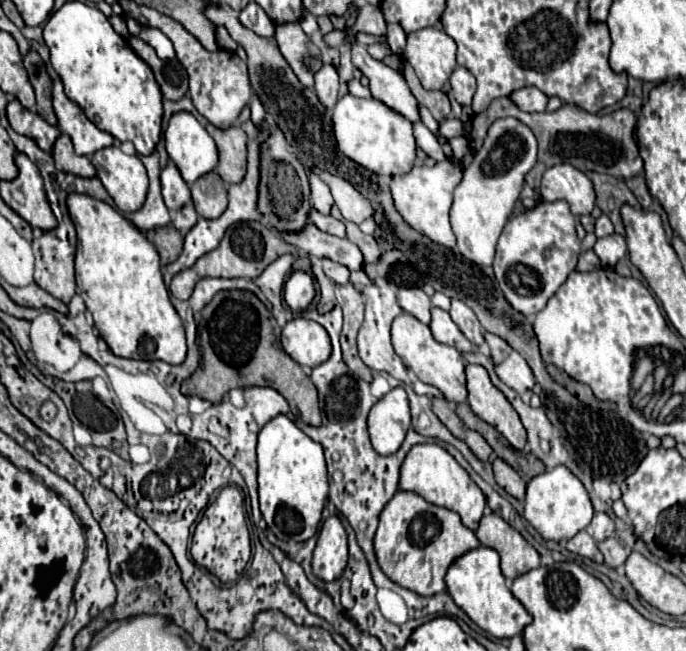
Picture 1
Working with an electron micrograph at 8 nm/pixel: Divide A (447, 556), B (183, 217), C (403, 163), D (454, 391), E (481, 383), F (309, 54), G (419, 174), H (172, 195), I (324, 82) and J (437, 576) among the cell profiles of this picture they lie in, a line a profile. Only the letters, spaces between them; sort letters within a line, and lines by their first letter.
A J
B
C
D
E
F
G
H
I

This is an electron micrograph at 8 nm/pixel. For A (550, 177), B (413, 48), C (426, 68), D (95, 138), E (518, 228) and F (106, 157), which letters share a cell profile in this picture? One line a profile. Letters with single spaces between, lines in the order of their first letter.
A
B C
D
E
F

